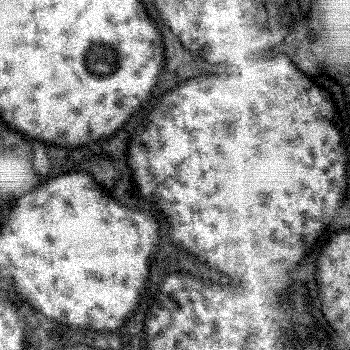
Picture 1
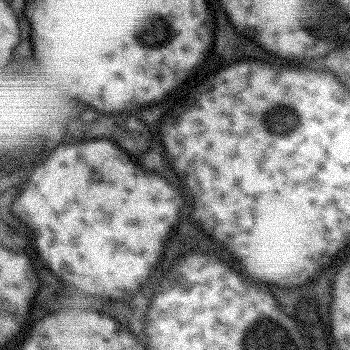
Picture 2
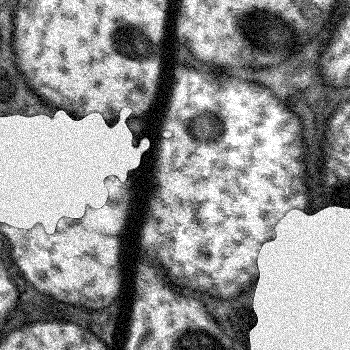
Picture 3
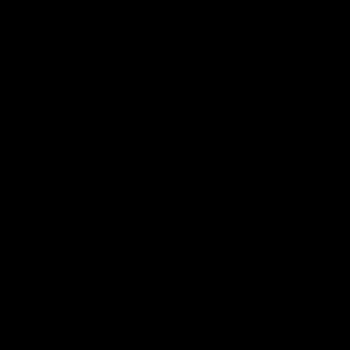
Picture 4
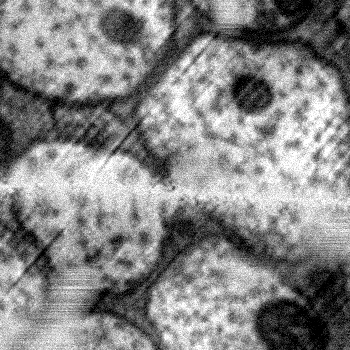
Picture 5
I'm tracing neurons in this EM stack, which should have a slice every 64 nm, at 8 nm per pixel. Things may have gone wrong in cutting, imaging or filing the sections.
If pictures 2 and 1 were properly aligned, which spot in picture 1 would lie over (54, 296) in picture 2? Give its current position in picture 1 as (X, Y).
(49, 335)

